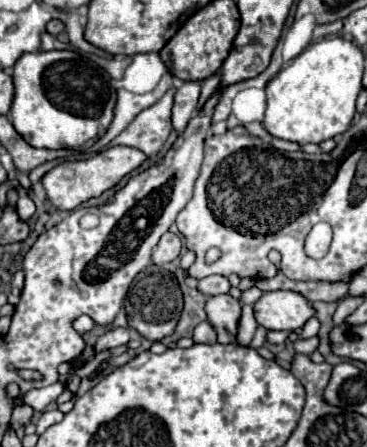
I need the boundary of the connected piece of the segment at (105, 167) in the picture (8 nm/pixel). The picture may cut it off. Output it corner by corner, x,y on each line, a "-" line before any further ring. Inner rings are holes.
109,147
101,153
97,153
91,159
85,161
65,161
59,163
57,167
53,167
51,171
47,171
41,177
41,185
47,191
47,199
51,203
53,209
57,211
73,211
75,207
79,207
81,203
101,197
105,191
113,189
125,175
129,175
133,169
141,167
143,161
147,159
147,155
143,151
137,151
133,147

